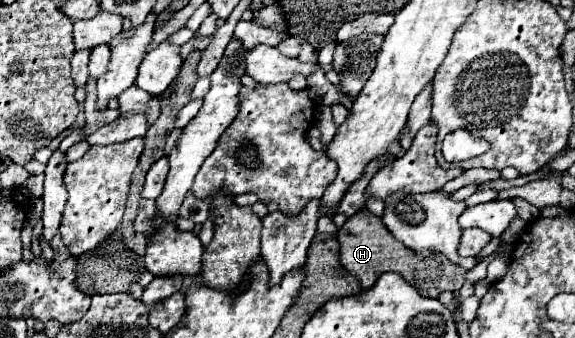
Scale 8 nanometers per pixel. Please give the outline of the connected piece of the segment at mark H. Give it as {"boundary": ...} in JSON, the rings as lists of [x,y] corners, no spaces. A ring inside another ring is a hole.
{"boundary":[[[357,213],[345,221],[345,225],[337,233],[339,241],[339,257],[341,265],[359,279],[363,289],[373,287],[373,283],[379,279],[379,275],[393,271],[399,273],[411,287],[415,287],[425,297],[437,297],[441,291],[457,291],[465,283],[463,273],[465,269],[451,263],[445,255],[437,251],[411,251],[403,243],[399,243],[389,229],[385,229],[381,217],[375,217],[373,213]]]}

